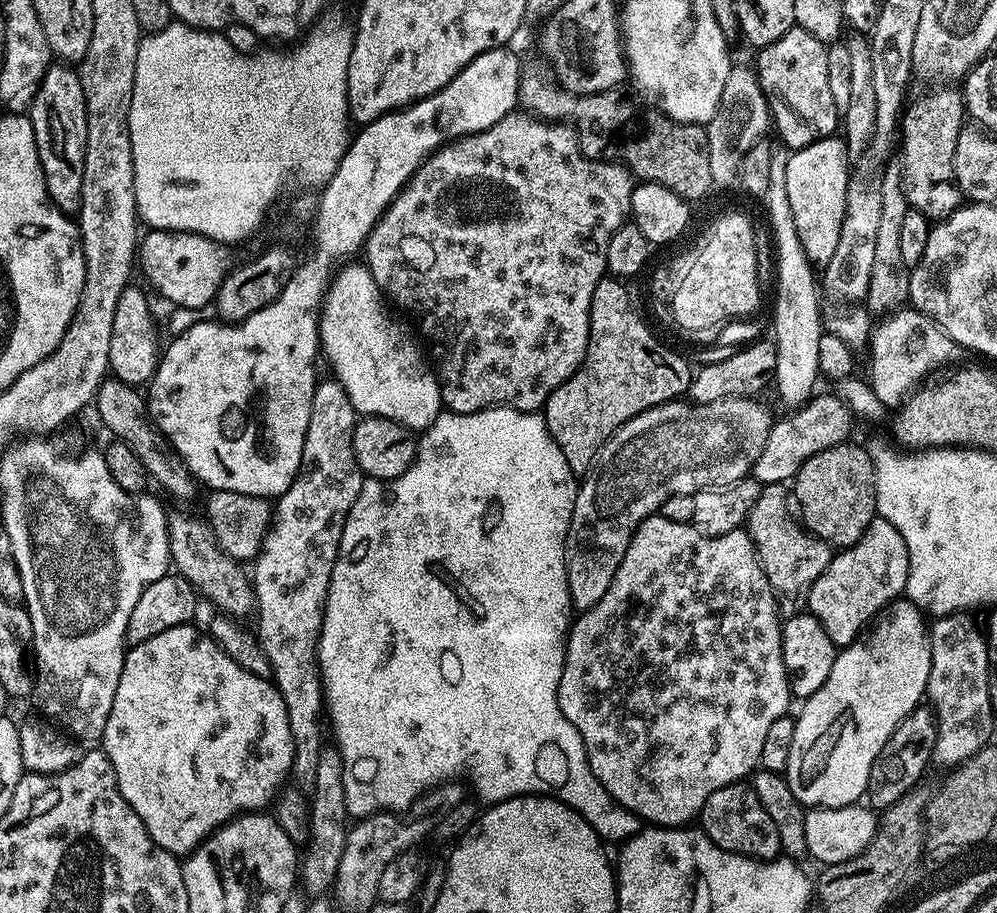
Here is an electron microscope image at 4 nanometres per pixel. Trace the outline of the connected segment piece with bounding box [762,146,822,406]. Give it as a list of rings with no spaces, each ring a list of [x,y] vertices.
[[[783,146],[773,147],[772,153],[770,154],[770,186],[766,186],[764,195],[762,197],[762,203],[768,207],[768,220],[772,223],[772,236],[776,239],[776,305],[772,308],[772,332],[776,337],[774,337],[774,343],[776,346],[776,370],[774,373],[774,388],[776,388],[782,399],[786,403],[792,404],[788,406],[799,406],[809,399],[813,395],[814,389],[812,387],[816,384],[816,379],[821,379],[822,373],[819,366],[819,356],[818,356],[818,342],[822,333],[822,298],[816,294],[816,282],[818,286],[818,276],[816,276],[812,271],[814,271],[814,265],[811,260],[809,260],[807,254],[802,250],[802,242],[798,238],[798,230],[794,226],[794,214],[790,214],[790,198],[786,198],[786,162],[790,155],[789,149]]]

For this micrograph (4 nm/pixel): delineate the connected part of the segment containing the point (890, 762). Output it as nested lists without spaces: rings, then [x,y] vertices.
[[[921,706],[915,708],[905,720],[894,730],[894,734],[882,746],[874,766],[870,770],[868,779],[867,799],[871,807],[876,810],[883,810],[890,807],[898,798],[902,798],[912,788],[921,783],[924,771],[928,763],[933,763],[936,754],[936,739],[938,738],[938,726],[936,725],[936,712],[931,707]]]

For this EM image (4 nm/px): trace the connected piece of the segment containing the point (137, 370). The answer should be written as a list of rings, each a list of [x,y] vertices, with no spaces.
[[[135,286],[124,288],[118,298],[118,307],[114,310],[114,334],[110,334],[108,366],[111,375],[122,384],[147,385],[160,364],[161,355],[162,340],[160,344],[160,332],[156,329],[147,294]]]

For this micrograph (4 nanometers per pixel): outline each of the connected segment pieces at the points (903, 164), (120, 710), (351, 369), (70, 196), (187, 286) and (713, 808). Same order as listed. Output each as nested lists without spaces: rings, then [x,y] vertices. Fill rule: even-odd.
[[[936,86],[933,92],[920,96],[917,100],[909,99],[898,123],[898,163],[900,166],[900,183],[909,208],[916,208],[929,221],[936,222],[949,216],[961,207],[960,189],[954,183],[954,146],[958,146],[958,134],[966,126],[966,109],[964,97],[952,86]]]
[[[192,622],[179,624],[170,630],[162,630],[162,634],[154,634],[154,638],[146,638],[146,642],[131,645],[125,651],[122,678],[118,678],[118,690],[114,690],[114,706],[110,706],[102,737],[102,750],[114,766],[122,798],[126,798],[134,814],[142,818],[142,826],[146,826],[150,838],[154,838],[158,846],[177,858],[187,857],[193,848],[197,848],[207,836],[212,835],[237,814],[252,814],[263,809],[260,808],[263,804],[271,805],[282,783],[289,779],[294,758],[290,718],[286,718],[286,702],[282,702],[282,694],[276,689],[275,683],[250,674],[250,670],[242,670],[242,666],[238,666],[238,662],[226,655],[207,631],[199,632],[196,626]]]
[[[363,263],[345,265],[336,273],[322,305],[322,356],[328,359],[331,375],[344,387],[361,417],[381,416],[405,428],[423,430],[442,411],[440,384],[421,345],[412,341],[411,334],[388,313],[387,307],[386,297],[368,267]]]
[[[64,62],[49,64],[32,99],[32,107],[28,109],[26,115],[34,126],[36,149],[38,150],[38,158],[42,162],[42,170],[46,178],[46,190],[50,194],[50,198],[65,214],[79,213],[84,151],[86,150],[86,98],[82,94],[79,71]]]
[[[145,231],[142,236],[142,264],[148,276],[164,276],[164,288],[176,292],[180,308],[204,308],[216,299],[216,291],[224,281],[230,264],[224,261],[225,249],[216,241],[192,232]]]
[[[737,782],[722,786],[722,790],[714,790],[714,794],[710,794],[702,806],[698,824],[713,842],[727,852],[765,862],[781,855],[778,826],[774,826],[762,802],[758,802],[758,794],[754,794],[751,783]]]

